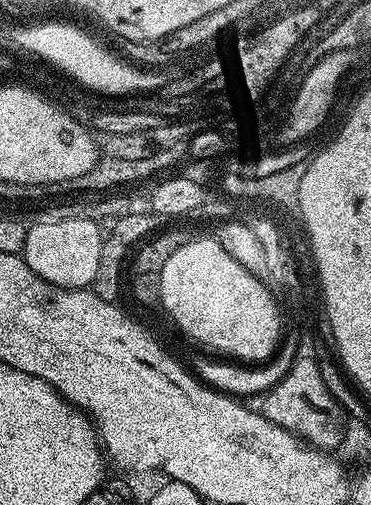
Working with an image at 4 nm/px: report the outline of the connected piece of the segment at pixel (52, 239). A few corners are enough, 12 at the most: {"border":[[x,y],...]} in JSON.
{"border":[[77,214],[31,223],[22,259],[52,286],[89,289],[103,229]]}

